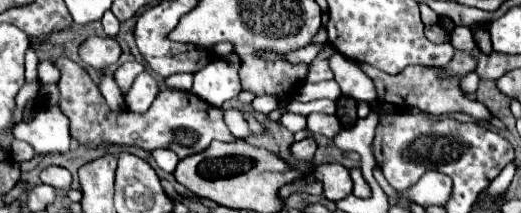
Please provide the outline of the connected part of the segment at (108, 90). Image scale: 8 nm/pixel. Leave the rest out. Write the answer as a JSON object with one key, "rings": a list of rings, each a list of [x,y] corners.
{"rings":[[[105,73],[105,75],[101,77],[101,85],[99,85],[99,89],[101,89],[101,93],[103,93],[107,105],[111,107],[111,111],[121,113],[121,111],[125,109],[125,99],[123,99],[123,95],[121,95],[117,83],[113,81],[113,75]]]}

